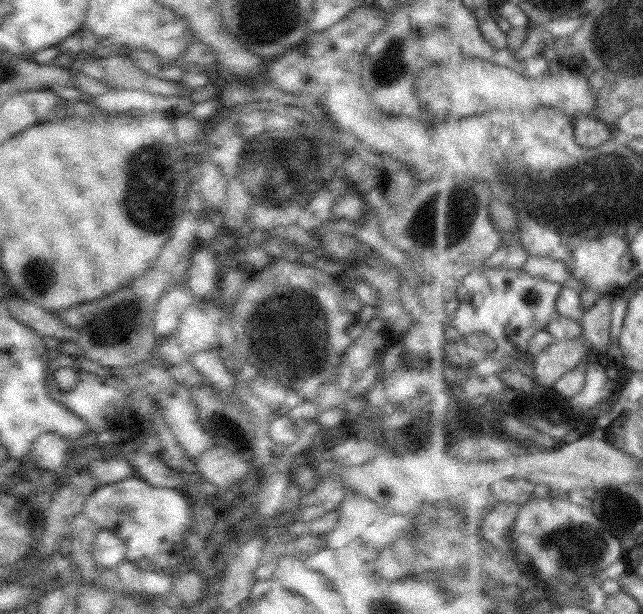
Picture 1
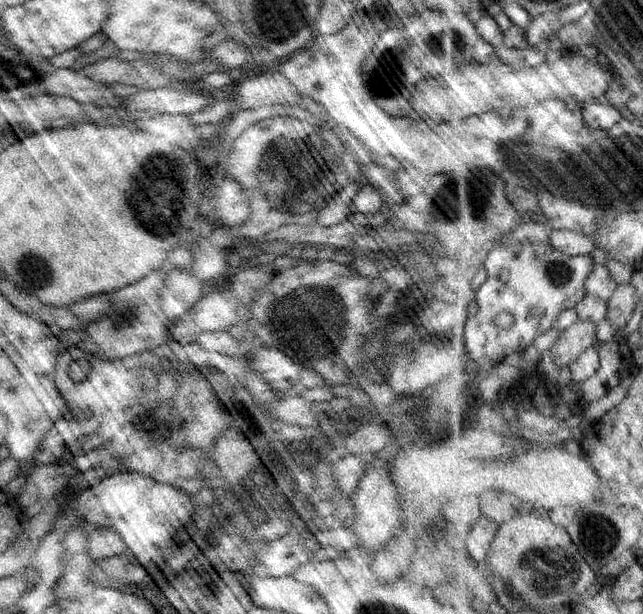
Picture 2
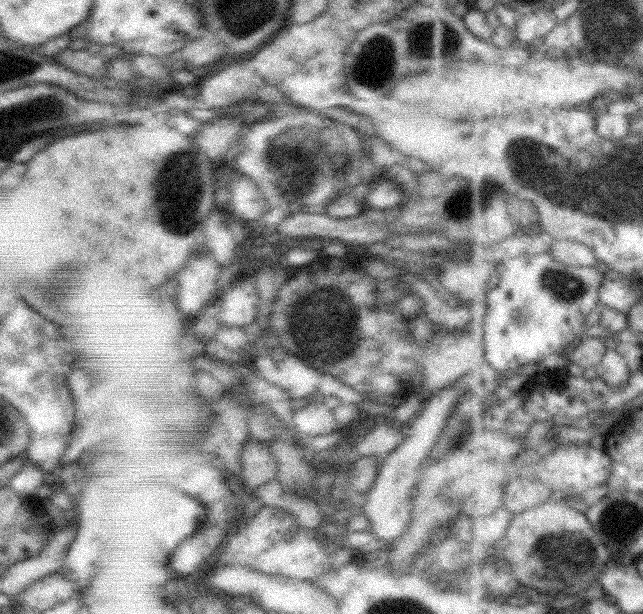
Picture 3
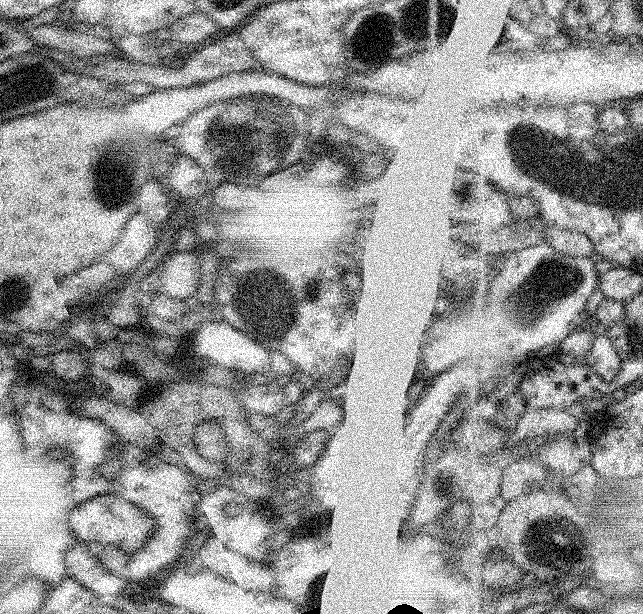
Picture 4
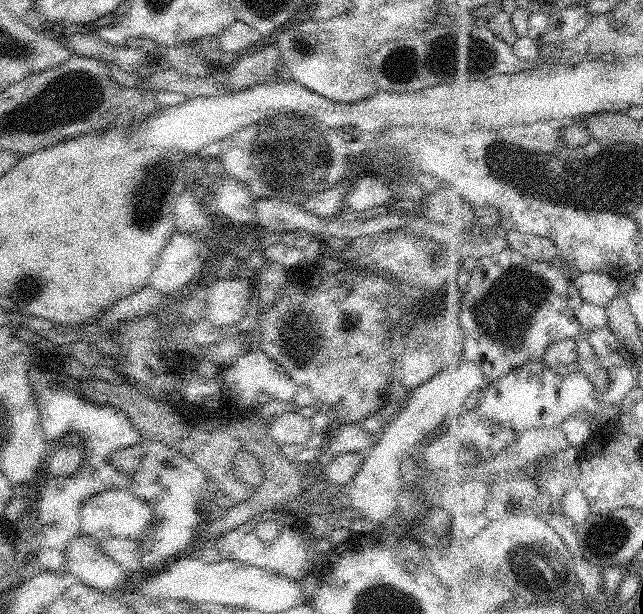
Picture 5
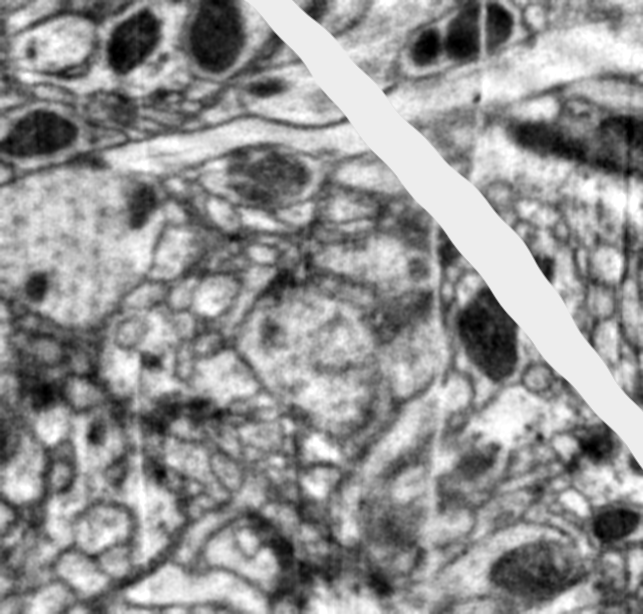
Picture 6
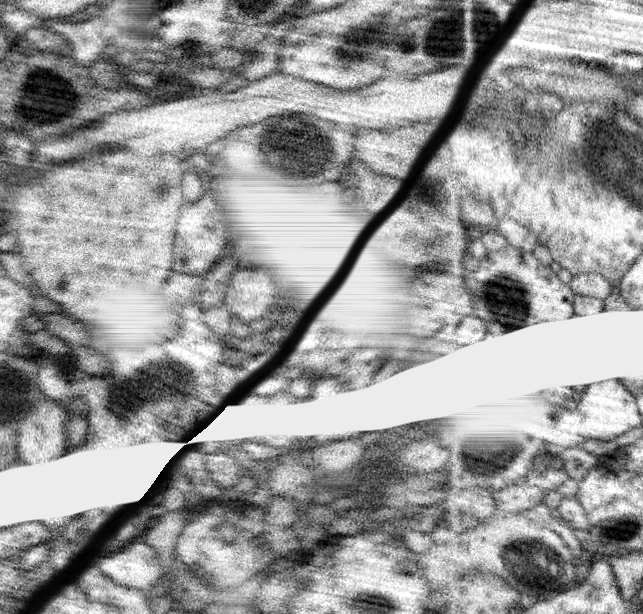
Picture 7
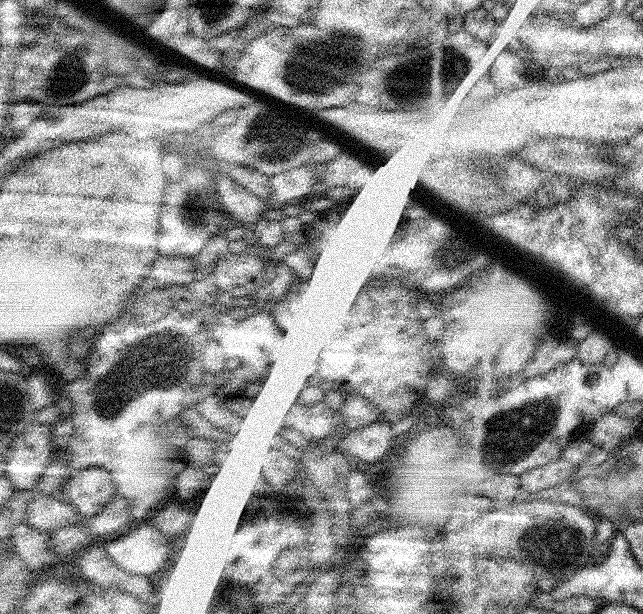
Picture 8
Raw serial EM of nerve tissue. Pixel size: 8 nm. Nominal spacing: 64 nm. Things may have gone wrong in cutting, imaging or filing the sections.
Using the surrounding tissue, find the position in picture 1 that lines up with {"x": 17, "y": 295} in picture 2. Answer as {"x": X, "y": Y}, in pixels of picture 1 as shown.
{"x": 14, "y": 304}

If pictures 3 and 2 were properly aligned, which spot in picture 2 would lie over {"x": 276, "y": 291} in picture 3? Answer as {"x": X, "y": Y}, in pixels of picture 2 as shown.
{"x": 261, "y": 294}

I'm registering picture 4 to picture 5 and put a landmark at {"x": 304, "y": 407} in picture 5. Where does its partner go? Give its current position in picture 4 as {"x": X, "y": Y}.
{"x": 276, "y": 375}

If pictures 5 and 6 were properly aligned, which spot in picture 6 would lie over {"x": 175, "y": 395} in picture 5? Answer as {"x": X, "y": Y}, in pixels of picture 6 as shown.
{"x": 154, "y": 396}

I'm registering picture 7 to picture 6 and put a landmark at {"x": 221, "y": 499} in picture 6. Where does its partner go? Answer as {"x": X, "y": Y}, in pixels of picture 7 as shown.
{"x": 207, "y": 493}

